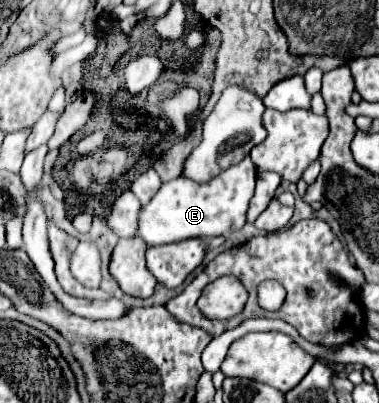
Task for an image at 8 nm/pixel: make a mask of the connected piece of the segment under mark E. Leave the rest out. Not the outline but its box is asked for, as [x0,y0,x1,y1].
[137,157,255,247]

